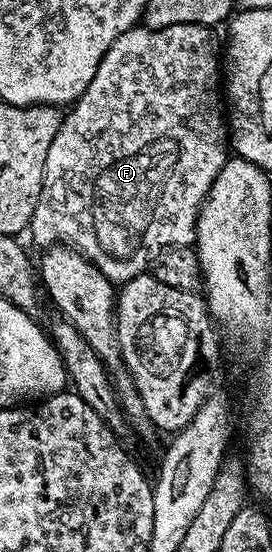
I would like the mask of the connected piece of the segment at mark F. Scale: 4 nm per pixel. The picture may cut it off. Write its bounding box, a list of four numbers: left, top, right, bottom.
[28,24,228,284]

